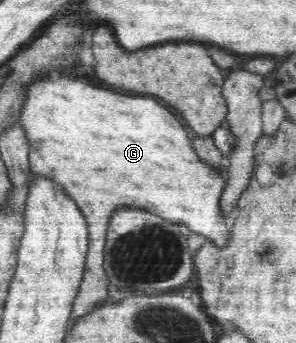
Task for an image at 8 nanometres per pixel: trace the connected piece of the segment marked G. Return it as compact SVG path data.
M46 76L28 85L21 111L16 123L21 123L28 129L26 138L30 147L30 175L45 175L56 181L56 186L62 188L64 194L68 194L67 196L77 203L87 220L87 258L84 275L73 302L71 327L74 327L80 318L88 317L92 311L96 311L108 299L109 279L103 266L103 251L107 239L107 223L118 209L146 209L161 218L170 219L170 222L184 223L190 231L208 235L216 243L217 249L226 247L230 225L226 225L222 217L224 211L220 201L228 181L224 181L214 171L216 166L200 158L186 133L186 127L176 119L176 113L170 113L170 109L166 109L164 103L158 103L152 97L130 97L108 89L92 87L82 79L50 79Z

